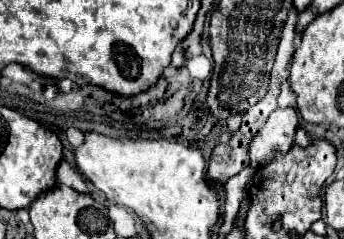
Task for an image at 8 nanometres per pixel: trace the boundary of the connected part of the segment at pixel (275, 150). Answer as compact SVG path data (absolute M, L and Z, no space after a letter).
M294 107L276 109L268 117L264 127L250 141L248 155L252 169L258 171L266 163L270 163L278 153L288 153L298 125L300 125L300 117Z

